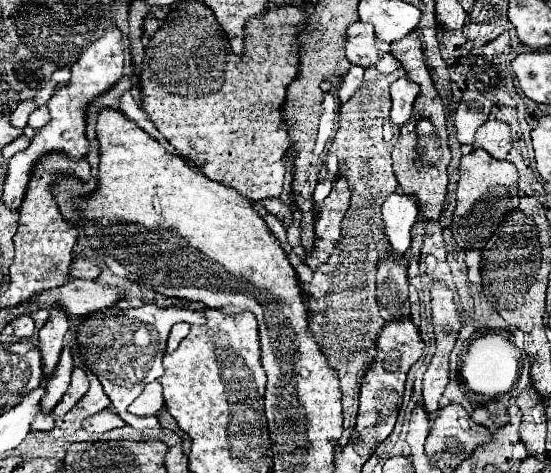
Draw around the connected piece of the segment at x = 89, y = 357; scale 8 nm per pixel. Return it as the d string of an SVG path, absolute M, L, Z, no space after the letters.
M142 305L132 309L116 309L108 307L104 311L90 313L86 317L80 317L78 327L72 341L72 349L82 359L84 367L90 369L98 381L104 387L104 393L112 401L112 409L116 415L122 417L128 425L134 429L144 427L162 427L156 417L134 417L128 413L128 405L142 393L142 389L156 381L164 369L162 369L162 357L166 349L166 337L170 333L170 327L178 321L196 323L202 325L204 317L198 311L190 311L186 307L166 307L160 309L156 305Z

